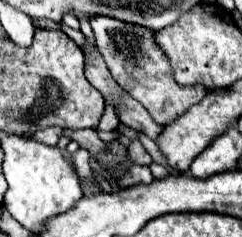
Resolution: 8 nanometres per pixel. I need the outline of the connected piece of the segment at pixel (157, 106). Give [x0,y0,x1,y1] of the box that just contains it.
[89,16,211,126]

